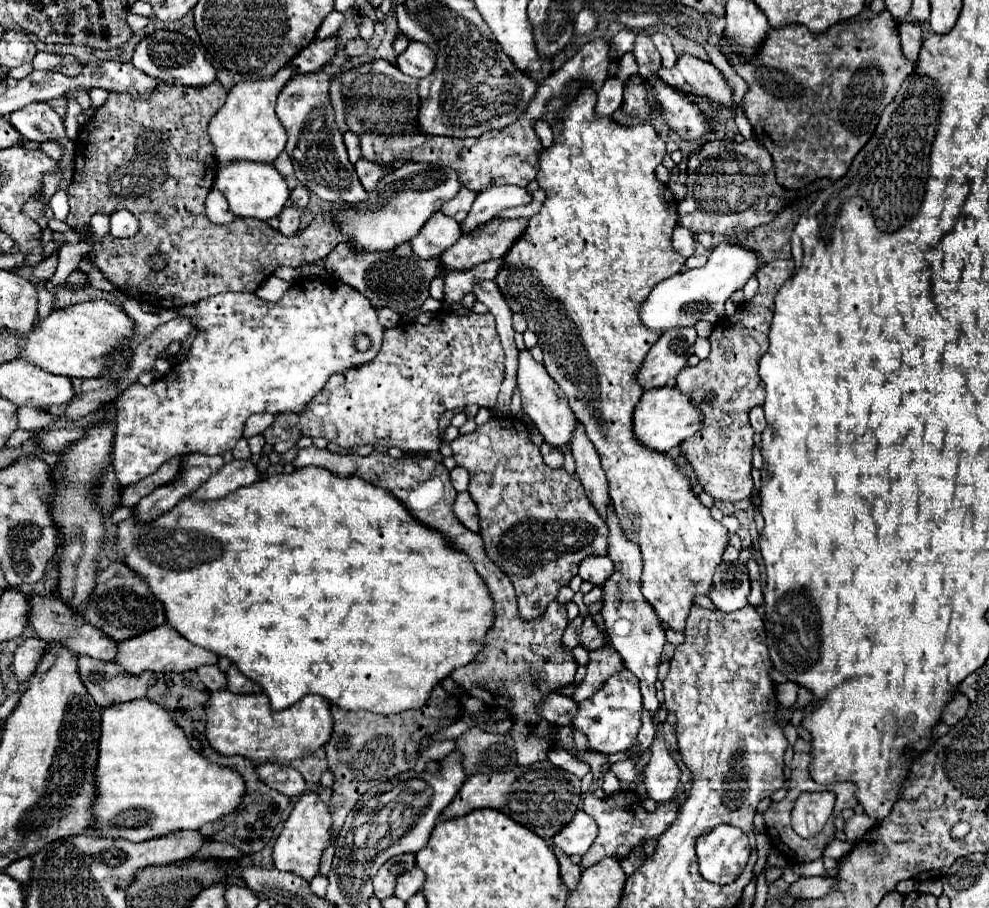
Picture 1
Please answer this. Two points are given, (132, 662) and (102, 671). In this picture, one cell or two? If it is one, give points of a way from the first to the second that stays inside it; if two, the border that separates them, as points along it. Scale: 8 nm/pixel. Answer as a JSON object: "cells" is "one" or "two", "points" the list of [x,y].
{"cells":"two","points":[[113,661],[122,667],[127,674],[131,674],[131,676],[139,676],[139,674],[146,671],[157,674]]}

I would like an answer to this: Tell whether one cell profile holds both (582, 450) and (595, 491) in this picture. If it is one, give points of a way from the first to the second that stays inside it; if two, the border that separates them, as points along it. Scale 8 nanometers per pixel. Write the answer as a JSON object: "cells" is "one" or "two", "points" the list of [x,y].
{"cells":"one","points":[[587,471]]}

